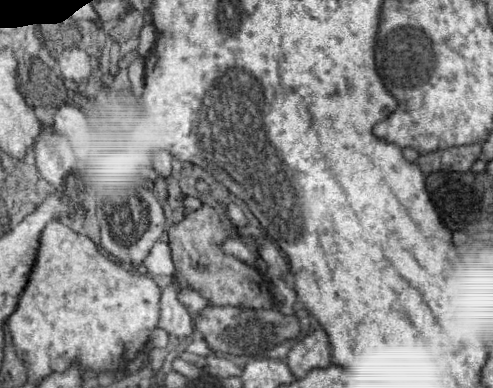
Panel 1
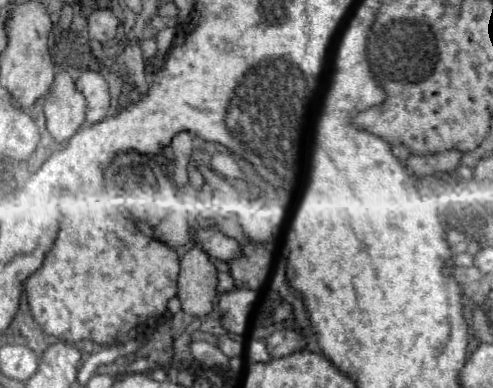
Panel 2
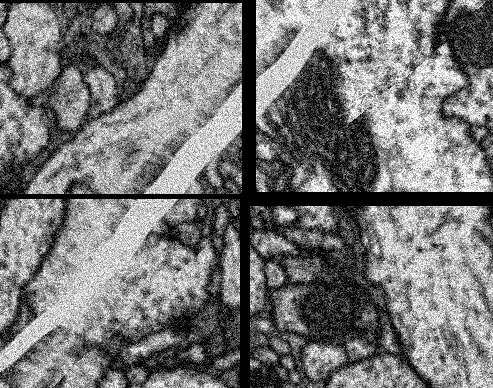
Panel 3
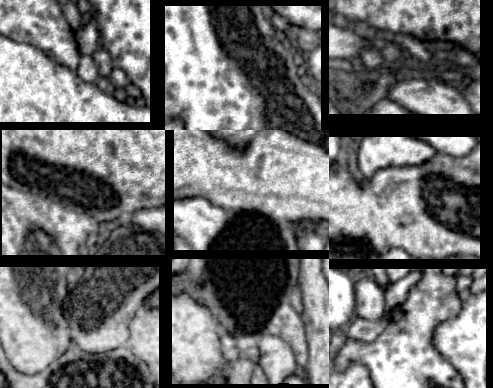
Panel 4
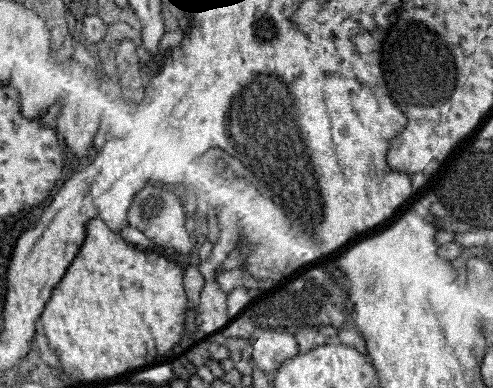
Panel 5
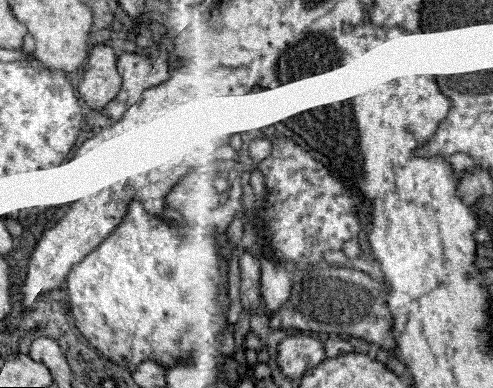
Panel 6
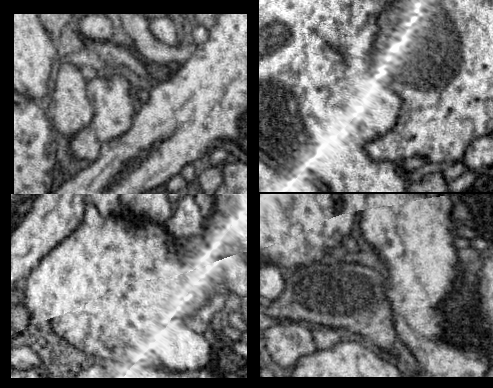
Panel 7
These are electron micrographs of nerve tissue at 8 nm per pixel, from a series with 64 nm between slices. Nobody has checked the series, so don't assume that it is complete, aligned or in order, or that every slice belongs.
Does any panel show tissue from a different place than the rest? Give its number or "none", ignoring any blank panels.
4

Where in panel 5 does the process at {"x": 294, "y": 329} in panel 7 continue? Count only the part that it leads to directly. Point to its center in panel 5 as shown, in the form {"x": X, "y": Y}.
{"x": 270, "y": 349}

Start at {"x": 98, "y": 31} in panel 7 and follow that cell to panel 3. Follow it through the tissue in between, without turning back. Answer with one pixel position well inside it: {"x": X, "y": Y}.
{"x": 105, "y": 20}

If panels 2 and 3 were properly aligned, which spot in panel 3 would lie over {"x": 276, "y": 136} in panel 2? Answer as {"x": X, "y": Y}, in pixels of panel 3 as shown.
{"x": 304, "y": 125}

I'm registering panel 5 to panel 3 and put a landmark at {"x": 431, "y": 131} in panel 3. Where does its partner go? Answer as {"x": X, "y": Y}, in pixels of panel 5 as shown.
{"x": 380, "y": 175}

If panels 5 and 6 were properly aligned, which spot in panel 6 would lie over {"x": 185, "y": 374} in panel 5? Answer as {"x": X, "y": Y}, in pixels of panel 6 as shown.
{"x": 227, "y": 374}

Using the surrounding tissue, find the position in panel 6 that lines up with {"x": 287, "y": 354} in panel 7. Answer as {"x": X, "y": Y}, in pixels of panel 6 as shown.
{"x": 293, "y": 365}

